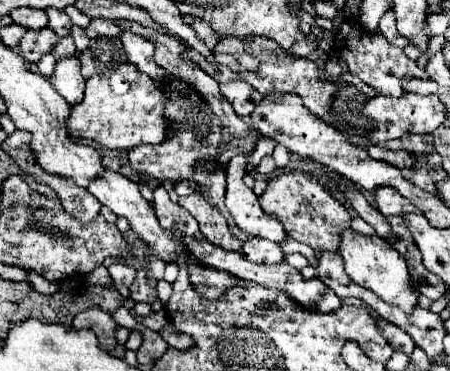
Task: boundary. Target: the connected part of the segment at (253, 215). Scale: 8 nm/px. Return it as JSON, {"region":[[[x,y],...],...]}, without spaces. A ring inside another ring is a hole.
{"region":[[[234,156],[228,162],[228,190],[226,190],[226,208],[234,220],[234,224],[252,234],[272,242],[282,242],[286,232],[276,218],[264,216],[256,194],[244,186],[242,176],[246,174],[246,158]]]}

